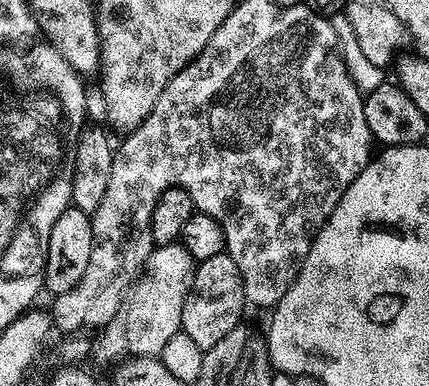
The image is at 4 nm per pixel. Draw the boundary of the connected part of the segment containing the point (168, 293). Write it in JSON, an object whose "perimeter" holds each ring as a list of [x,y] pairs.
{"perimeter":[[[182,242],[156,246],[148,254],[147,263],[132,283],[131,290],[123,296],[117,313],[102,328],[104,353],[115,360],[127,356],[162,356],[169,337],[173,337],[183,326],[183,306],[196,266],[196,260],[183,248]]]}

